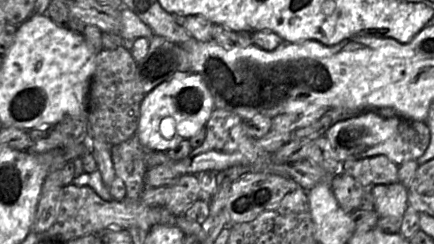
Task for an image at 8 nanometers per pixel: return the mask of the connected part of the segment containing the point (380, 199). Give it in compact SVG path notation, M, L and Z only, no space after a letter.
M397 182L375 185L370 190L379 217L391 218L399 222L408 206L407 188Z

